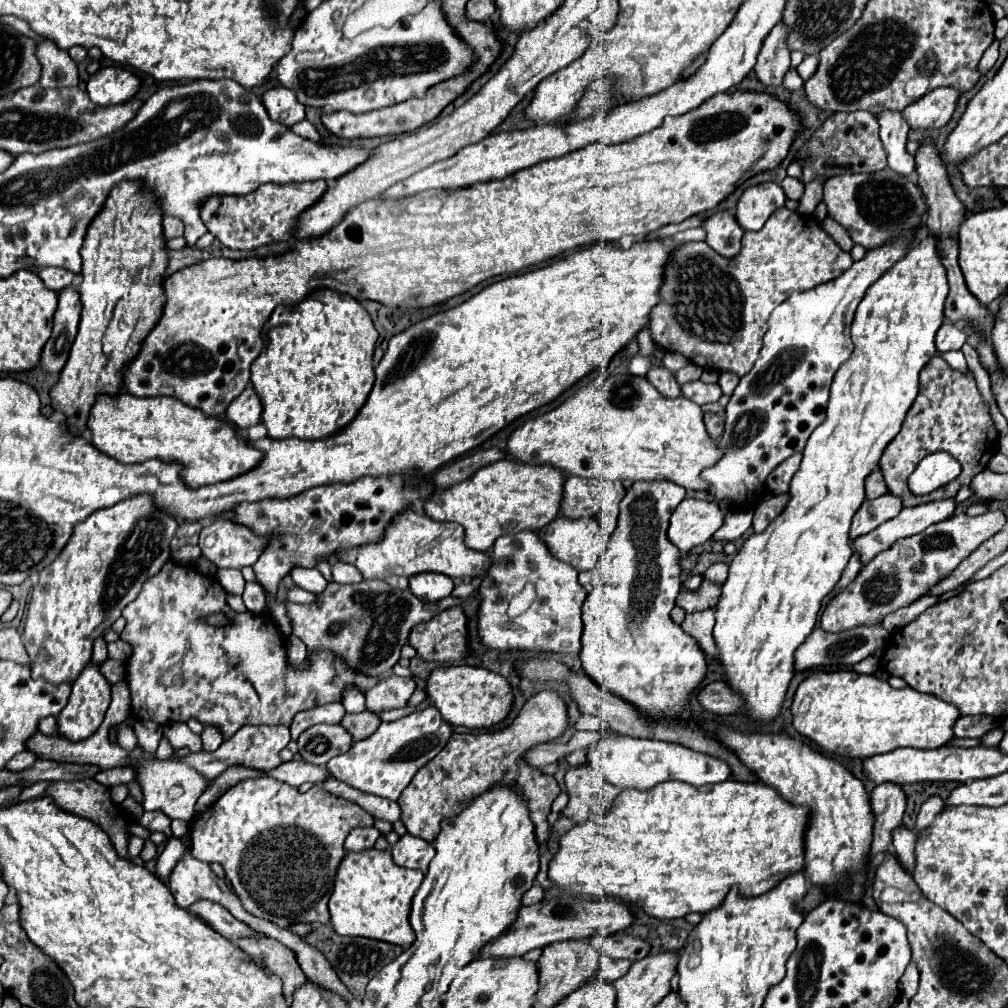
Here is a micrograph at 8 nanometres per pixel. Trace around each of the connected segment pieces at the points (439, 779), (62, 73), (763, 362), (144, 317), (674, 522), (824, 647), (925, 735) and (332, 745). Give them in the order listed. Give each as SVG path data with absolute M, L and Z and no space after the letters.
M540 691L526 701L520 715L506 729L476 735L454 733L448 745L432 761L428 761L416 773L416 777L412 777L412 783L398 799L398 805L402 809L400 821L404 823L406 831L428 843L434 843L436 835L440 833L440 823L444 819L450 821L466 803L474 801L474 797L486 793L488 789L492 789L492 785L520 783L520 793L524 793L524 799L528 801L528 809L532 813L532 823L536 825L536 841L540 845L540 851L546 851L546 843L552 831L552 827L546 823L546 817L550 813L552 801L560 795L560 785L554 777L546 777L540 773L540 769L530 767L522 755L538 743L556 739L566 727L566 707L562 699L554 691Z
M44 39L38 45L36 57L42 63L42 87L76 87L78 85L78 69L68 51L58 49L50 39Z
M896 237L892 245L876 247L866 253L864 259L856 261L846 273L840 277L818 285L810 291L792 293L782 305L778 305L770 315L770 329L764 335L764 345L760 349L760 357L754 363L752 371L744 375L734 389L730 403L726 405L726 429L718 439L724 449L724 457L710 469L702 471L702 479L710 483L710 495L716 499L726 499L742 505L756 505L766 491L766 477L794 453L800 453L810 437L810 433L826 419L826 405L830 383L836 369L850 357L854 345L850 341L850 325L854 319L854 311L858 303L864 299L866 289L880 279L898 259L902 259L908 251L908 243L902 237Z
M122 181L120 185L112 187L108 201L104 201L104 209L92 219L88 233L84 237L84 245L80 249L82 255L82 283L78 287L82 299L82 317L78 325L78 335L72 343L70 357L60 371L60 379L50 389L52 409L64 413L66 427L78 433L86 431L86 421L94 399L98 395L118 395L122 391L122 371L124 367L140 353L144 339L148 337L150 329L156 327L160 321L164 307L164 273L168 267L168 251L166 239L162 233L162 209L160 201L152 197L152 193L140 193L140 185L136 181Z
M686 497L672 513L668 539L682 553L688 553L690 549L708 541L720 529L722 521L724 511L714 501Z
M870 625L870 627L856 627L848 629L844 633L828 633L820 627L812 629L812 633L806 637L806 641L796 649L794 657L794 673L802 673L814 667L830 667L830 665L854 665L862 661L864 657L870 657L876 649L883 649L888 645L890 633L882 625Z
M854 671L814 673L806 677L792 703L794 727L822 749L834 755L868 759L898 747L936 749L954 737L954 723L960 711L916 689L894 689L874 675L856 675Z
M314 725L298 737L302 759L314 765L326 765L332 757L346 753L350 745L352 737L342 725Z

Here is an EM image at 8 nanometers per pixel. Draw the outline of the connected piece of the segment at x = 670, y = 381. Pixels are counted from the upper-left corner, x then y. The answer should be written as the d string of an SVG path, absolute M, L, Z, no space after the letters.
M654 367L650 373L648 373L648 381L664 395L664 397L670 397L670 399L676 399L680 397L680 385L676 383L674 375L664 369L664 367Z

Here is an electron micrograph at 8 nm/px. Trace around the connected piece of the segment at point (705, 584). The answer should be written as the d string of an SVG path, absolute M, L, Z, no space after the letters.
M702 577L702 583L696 591L682 591L676 597L676 605L682 607L686 613L714 609L716 601L720 599L720 589L722 589L722 585L712 583L706 577Z

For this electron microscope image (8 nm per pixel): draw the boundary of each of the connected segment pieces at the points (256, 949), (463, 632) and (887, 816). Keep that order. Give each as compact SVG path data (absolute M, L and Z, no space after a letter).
M242 937L238 941L238 947L246 951L254 961L262 963L270 973L278 975L284 983L284 997L286 1001L292 1001L292 993L296 987L306 983L306 975L302 973L294 953L280 945L274 939L268 937Z
M450 607L412 629L408 643L424 661L456 663L472 655L468 647L468 627L462 607Z
M884 783L872 791L870 805L874 815L874 839L868 855L874 861L874 857L886 853L892 843L892 831L900 825L906 809L906 795L900 785Z

